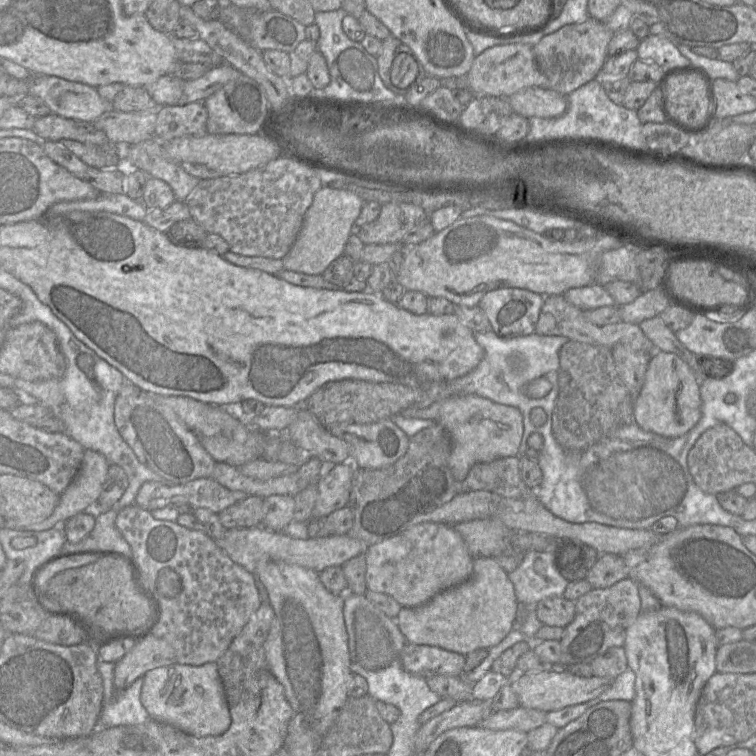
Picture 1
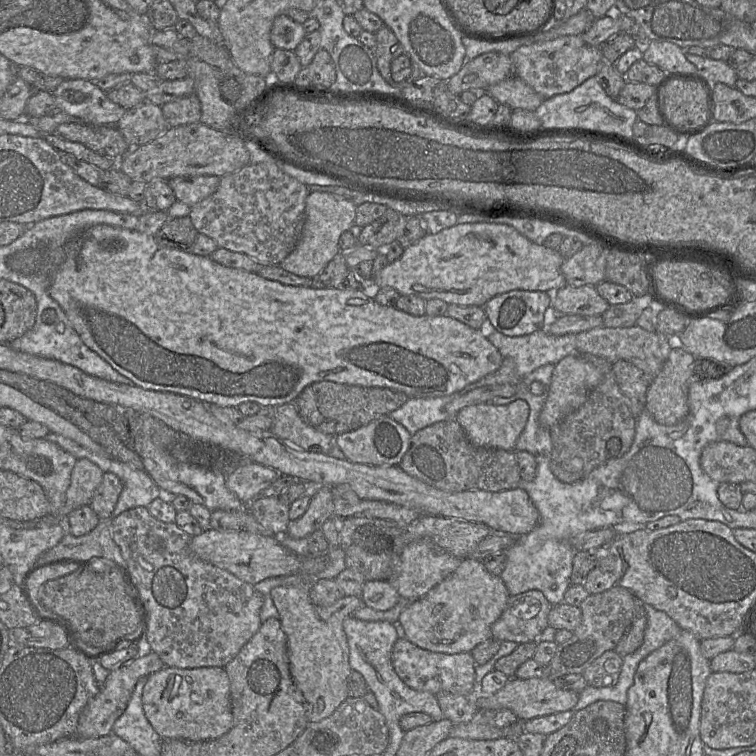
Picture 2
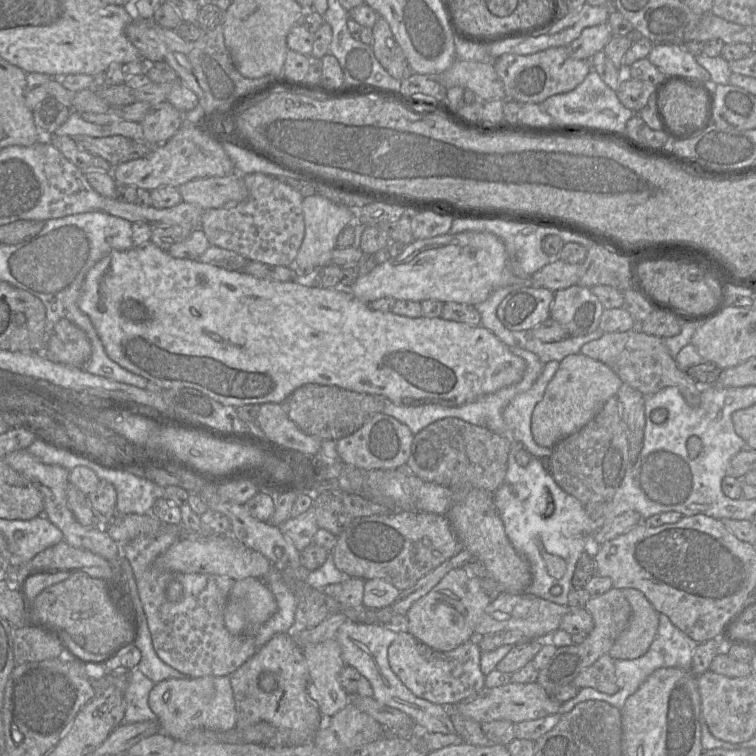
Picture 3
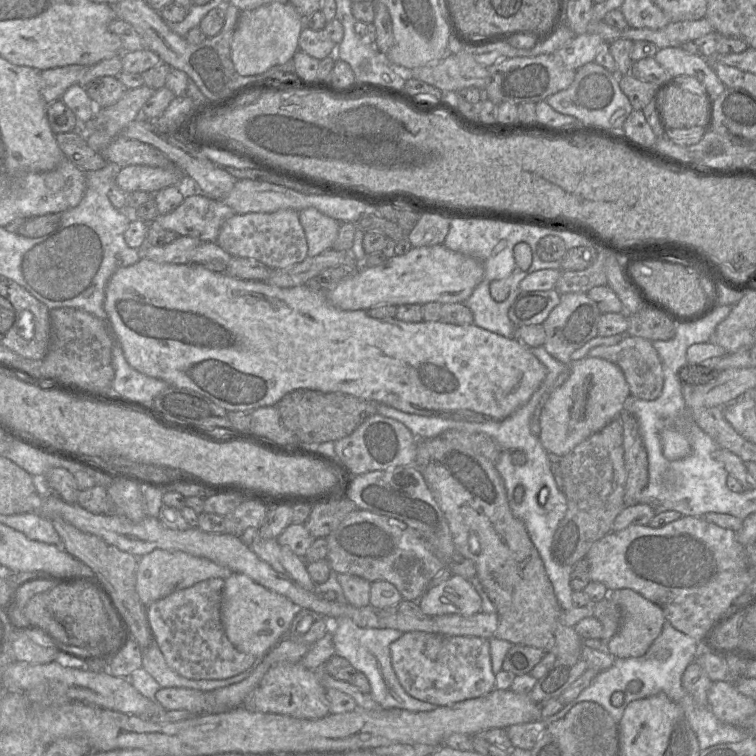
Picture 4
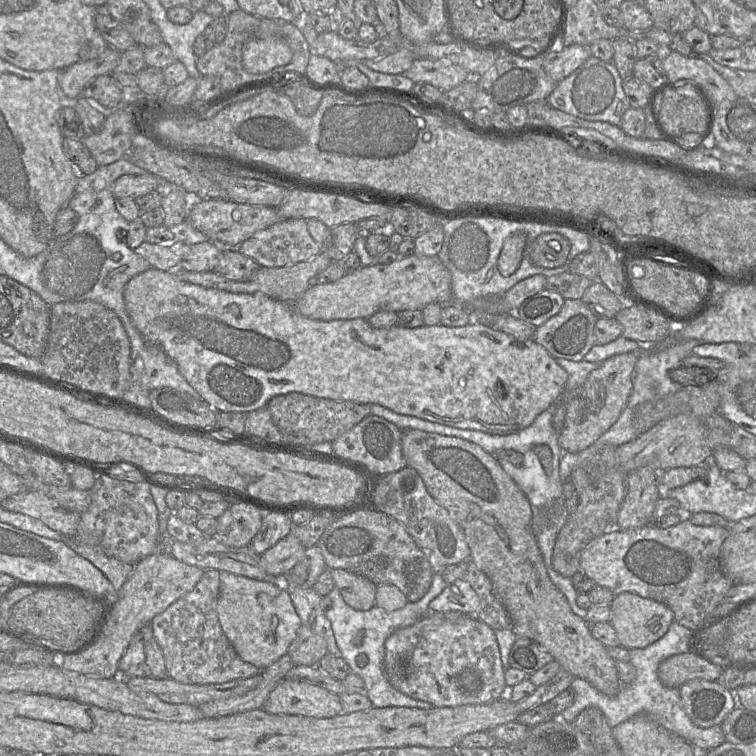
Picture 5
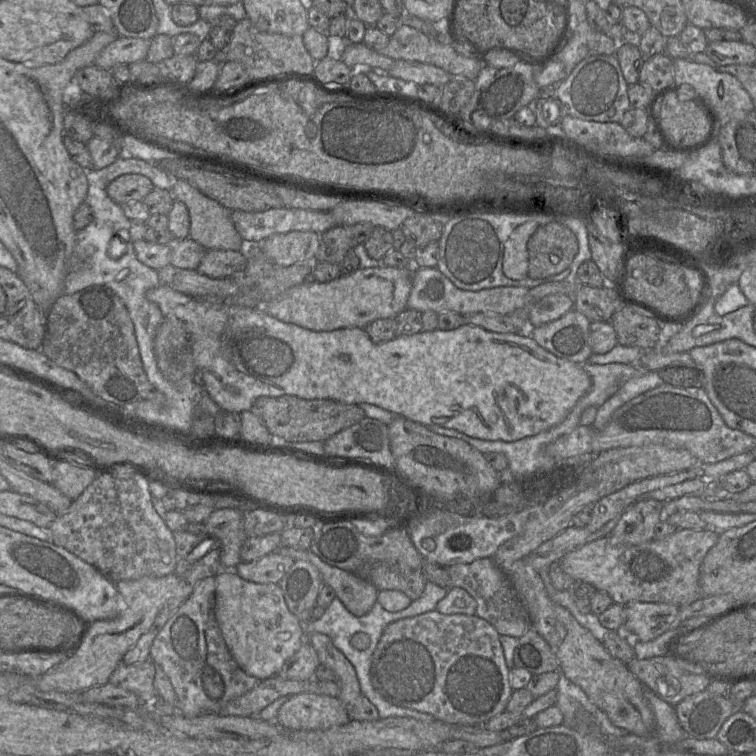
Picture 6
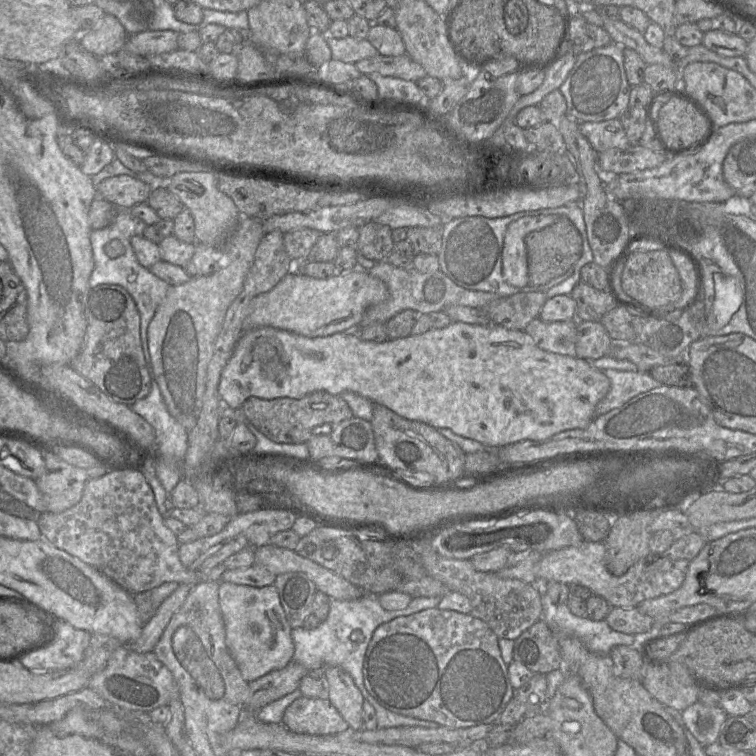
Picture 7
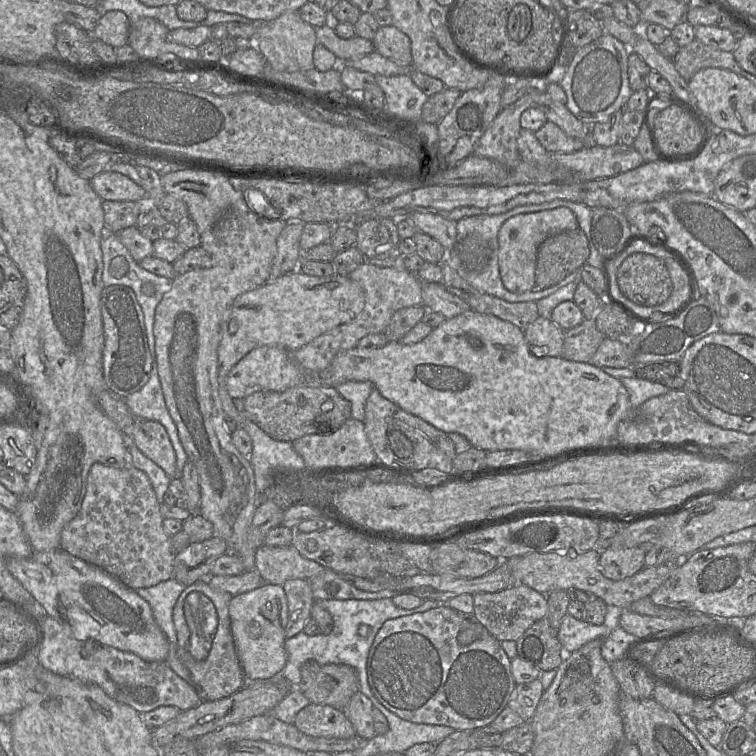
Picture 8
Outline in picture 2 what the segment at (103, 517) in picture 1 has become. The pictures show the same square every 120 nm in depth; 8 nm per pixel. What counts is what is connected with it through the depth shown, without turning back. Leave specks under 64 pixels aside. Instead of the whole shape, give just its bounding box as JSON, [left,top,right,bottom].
[36,517,126,566]

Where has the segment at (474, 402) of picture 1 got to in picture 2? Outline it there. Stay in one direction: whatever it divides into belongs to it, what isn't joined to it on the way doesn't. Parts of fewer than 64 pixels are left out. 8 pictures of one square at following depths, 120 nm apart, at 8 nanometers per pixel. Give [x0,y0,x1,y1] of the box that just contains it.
[456,400,529,451]

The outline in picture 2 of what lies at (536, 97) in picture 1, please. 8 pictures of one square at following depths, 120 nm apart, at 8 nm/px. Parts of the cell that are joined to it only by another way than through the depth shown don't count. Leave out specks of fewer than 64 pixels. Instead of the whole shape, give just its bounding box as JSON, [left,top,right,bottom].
[486,76,545,111]

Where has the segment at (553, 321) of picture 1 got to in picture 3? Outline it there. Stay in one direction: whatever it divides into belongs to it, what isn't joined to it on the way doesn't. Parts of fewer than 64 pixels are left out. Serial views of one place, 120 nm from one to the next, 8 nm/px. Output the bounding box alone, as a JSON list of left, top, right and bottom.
[580,328,701,407]

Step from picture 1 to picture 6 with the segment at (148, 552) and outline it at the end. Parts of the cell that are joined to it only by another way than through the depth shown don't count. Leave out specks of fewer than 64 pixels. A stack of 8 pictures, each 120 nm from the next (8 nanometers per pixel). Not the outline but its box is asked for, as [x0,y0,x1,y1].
[150,576,259,718]

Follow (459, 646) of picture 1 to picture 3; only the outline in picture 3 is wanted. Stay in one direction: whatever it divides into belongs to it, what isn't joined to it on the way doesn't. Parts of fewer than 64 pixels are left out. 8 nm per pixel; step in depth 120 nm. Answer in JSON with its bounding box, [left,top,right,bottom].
[406,567,490,651]

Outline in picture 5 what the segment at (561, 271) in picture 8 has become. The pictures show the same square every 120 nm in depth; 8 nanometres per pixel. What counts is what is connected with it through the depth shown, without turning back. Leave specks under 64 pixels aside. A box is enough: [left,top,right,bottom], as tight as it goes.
[530,233,570,268]

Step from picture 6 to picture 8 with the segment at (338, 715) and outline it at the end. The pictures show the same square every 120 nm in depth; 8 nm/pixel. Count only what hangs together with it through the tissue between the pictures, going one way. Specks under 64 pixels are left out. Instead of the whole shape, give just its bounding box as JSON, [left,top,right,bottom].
[293,702,357,739]

